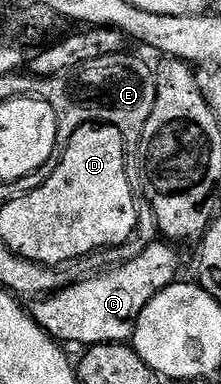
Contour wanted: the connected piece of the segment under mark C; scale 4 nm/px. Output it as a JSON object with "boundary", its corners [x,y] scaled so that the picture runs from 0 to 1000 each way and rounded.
{"boundary":[[[701,628],[597,680],[321,737],[240,768],[158,776],[145,797],[154,831],[285,898],[371,893],[367,901],[394,906],[475,893],[588,893],[633,815],[652,815],[670,784],[810,724],[801,651],[810,646],[765,630]]]}

